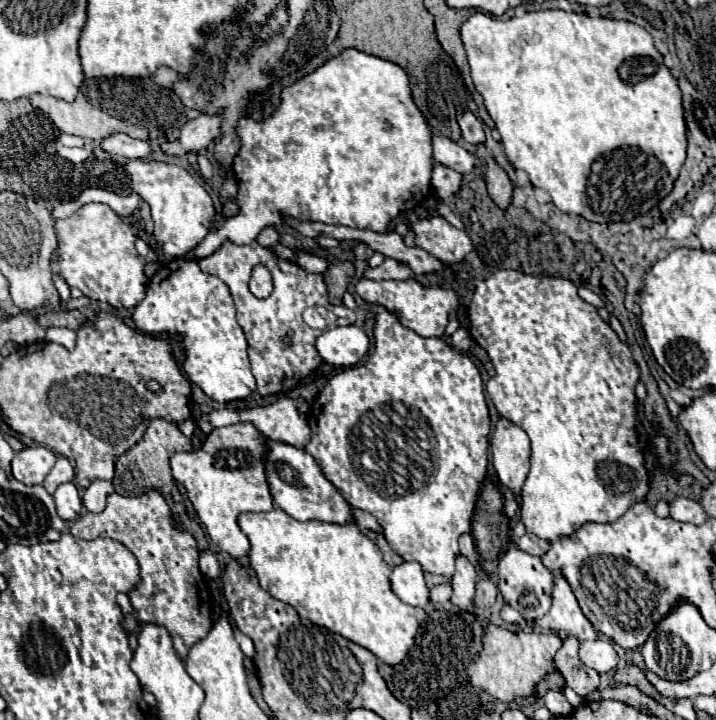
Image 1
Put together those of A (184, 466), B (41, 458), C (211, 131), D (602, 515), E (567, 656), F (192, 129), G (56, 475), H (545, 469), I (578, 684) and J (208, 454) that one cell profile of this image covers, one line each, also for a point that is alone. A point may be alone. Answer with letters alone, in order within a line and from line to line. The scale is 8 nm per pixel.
A J
B
C F
D H
E I
G

